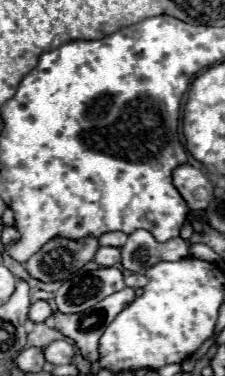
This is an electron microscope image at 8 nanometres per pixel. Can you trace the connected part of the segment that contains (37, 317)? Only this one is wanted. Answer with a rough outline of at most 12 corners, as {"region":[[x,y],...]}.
{"region":[[36,300],[30,306],[30,320],[44,322],[52,316],[46,300]]}

